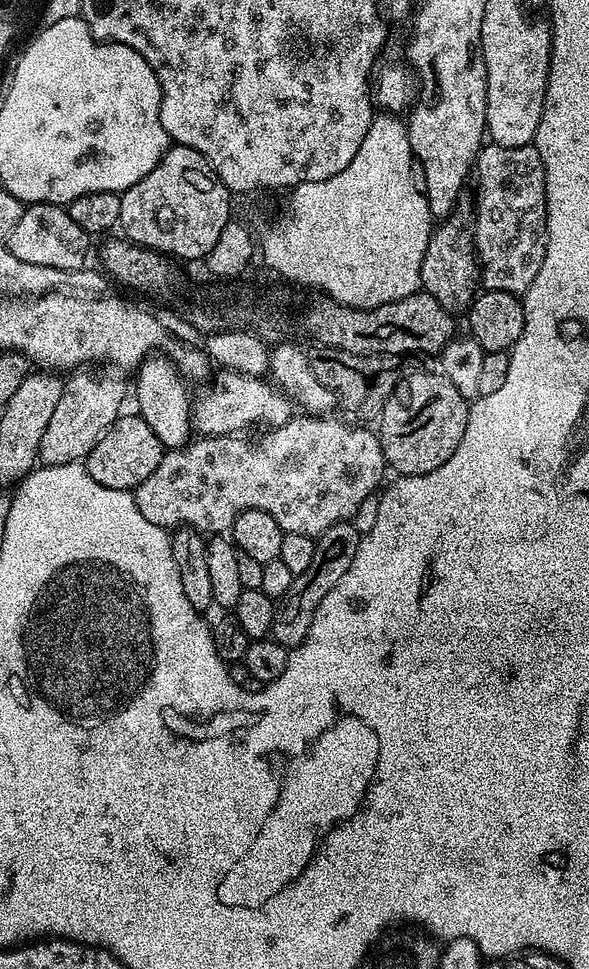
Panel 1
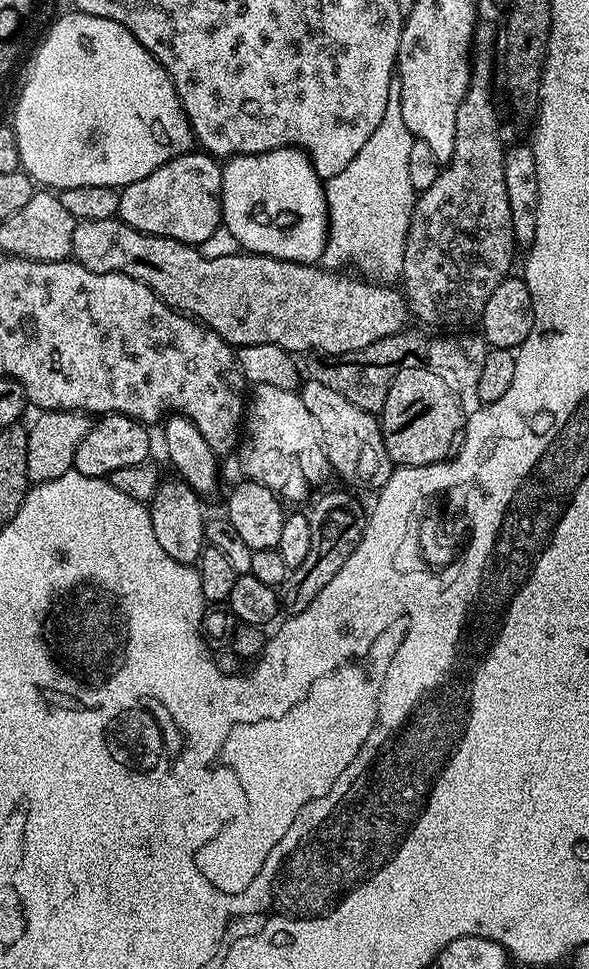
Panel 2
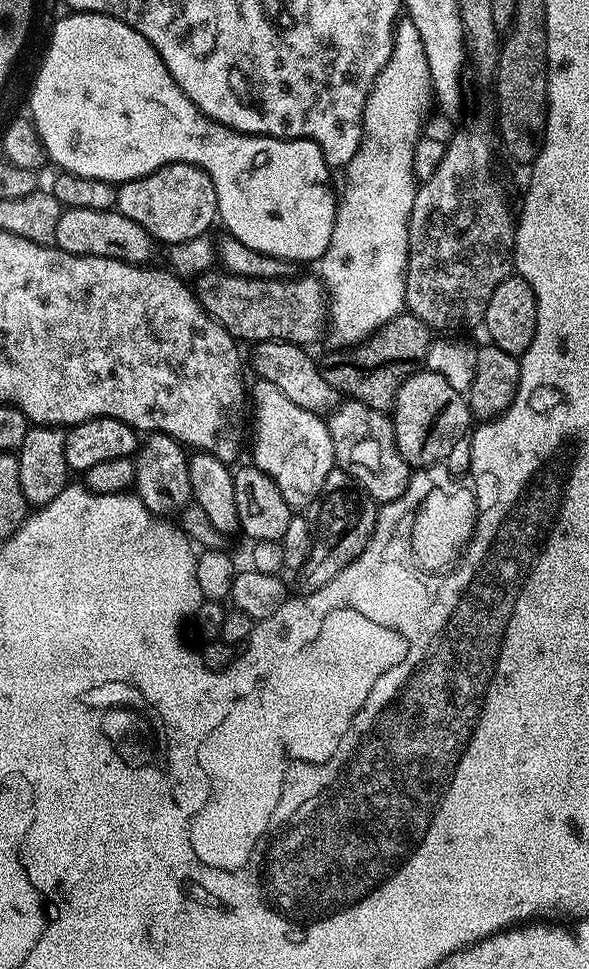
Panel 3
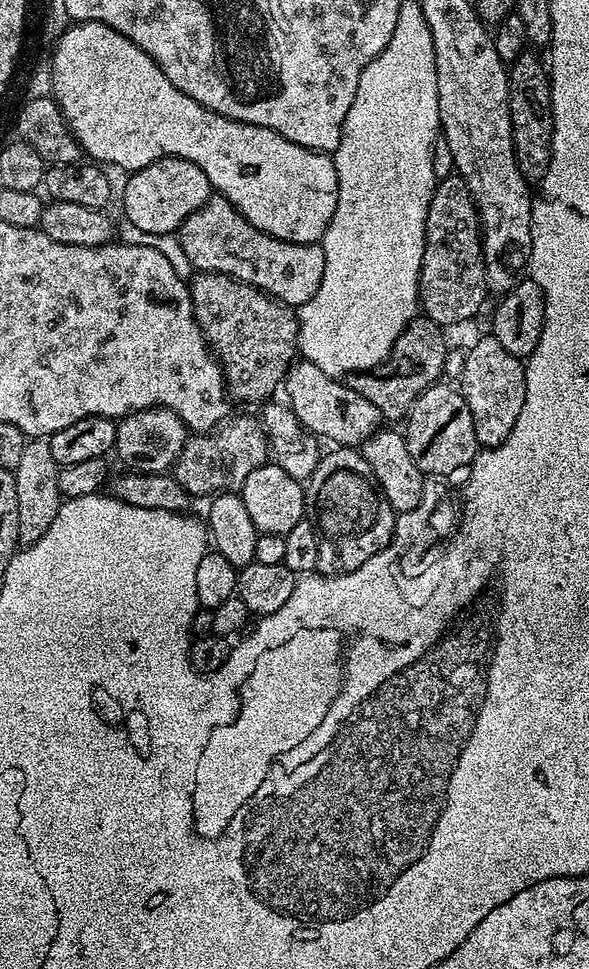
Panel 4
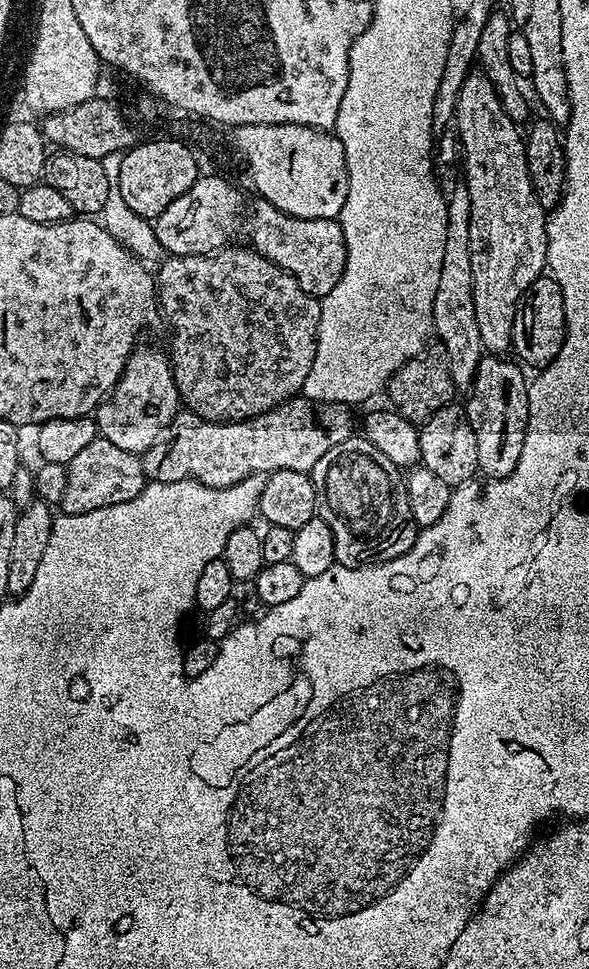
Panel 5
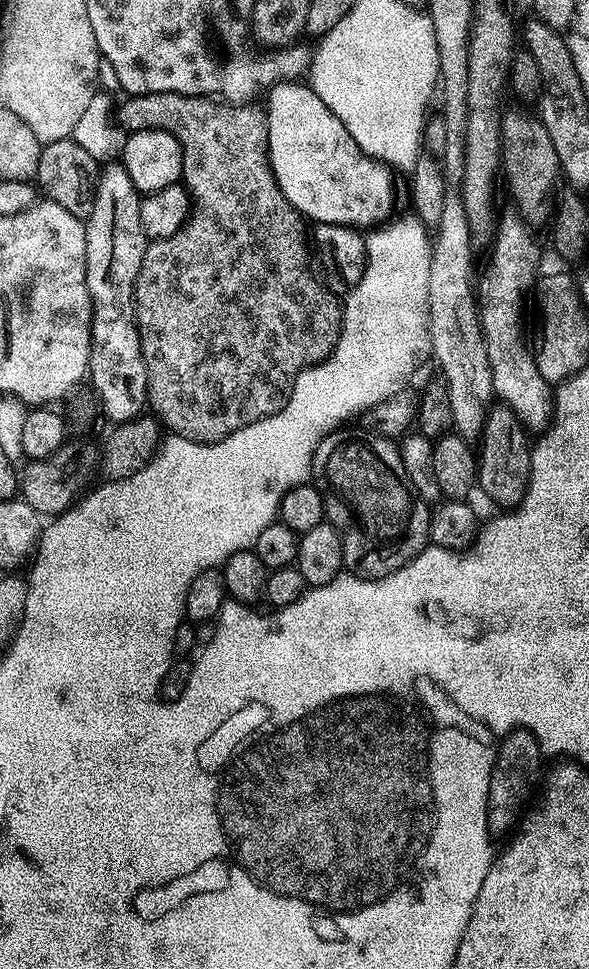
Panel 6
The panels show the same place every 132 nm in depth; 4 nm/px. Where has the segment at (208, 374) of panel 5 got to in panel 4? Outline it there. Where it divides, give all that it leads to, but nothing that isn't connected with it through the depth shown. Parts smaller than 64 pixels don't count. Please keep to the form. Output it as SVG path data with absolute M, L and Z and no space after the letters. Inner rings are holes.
M197 271L191 277L188 293L194 318L224 370L229 397L244 404L259 405L267 401L271 392L283 385L285 374L298 356L297 309L267 296L253 284L243 284L217 272Z

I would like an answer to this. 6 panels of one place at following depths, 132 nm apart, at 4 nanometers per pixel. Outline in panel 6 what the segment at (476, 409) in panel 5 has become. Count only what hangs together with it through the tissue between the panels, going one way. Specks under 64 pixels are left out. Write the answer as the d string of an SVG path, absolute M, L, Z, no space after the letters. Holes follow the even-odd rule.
M500 402L489 407L484 417L484 428L478 437L478 459L476 461L476 478L481 488L490 499L500 506L515 506L524 496L530 471L530 440L524 437L525 425L508 408Z

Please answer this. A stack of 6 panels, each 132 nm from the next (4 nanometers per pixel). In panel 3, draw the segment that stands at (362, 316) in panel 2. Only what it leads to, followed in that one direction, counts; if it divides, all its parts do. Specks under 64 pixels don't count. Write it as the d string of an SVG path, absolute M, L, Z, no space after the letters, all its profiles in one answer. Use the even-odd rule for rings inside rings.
M64 208L58 218L55 247L79 256L97 256L98 258L114 258L127 264L147 265L152 256L154 241L138 222L130 222L115 210L78 210ZM213 270L195 281L194 291L209 316L213 316L237 341L287 340L290 344L308 346L311 340L319 338L320 323L325 323L326 293L315 275L298 276L259 280Z

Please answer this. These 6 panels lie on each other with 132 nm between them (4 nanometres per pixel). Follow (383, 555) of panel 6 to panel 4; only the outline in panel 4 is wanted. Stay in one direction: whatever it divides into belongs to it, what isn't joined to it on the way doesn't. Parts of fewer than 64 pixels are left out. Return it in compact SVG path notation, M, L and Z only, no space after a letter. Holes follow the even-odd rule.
M343 446L325 451L317 468L306 481L310 504L316 507L314 523L323 537L318 554L316 572L322 576L341 576L344 572L358 570L374 554L378 554L392 541L396 529L397 513L380 491L370 462L363 451Z

